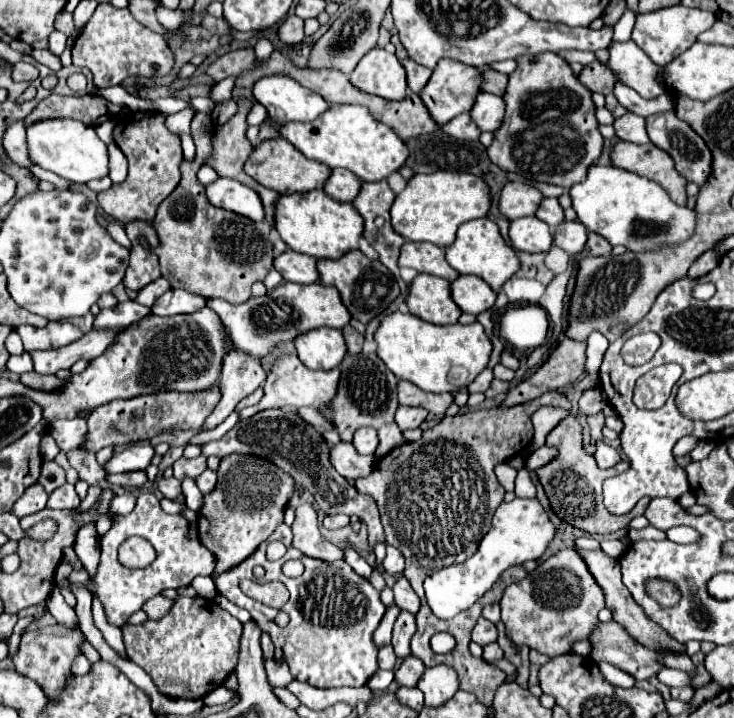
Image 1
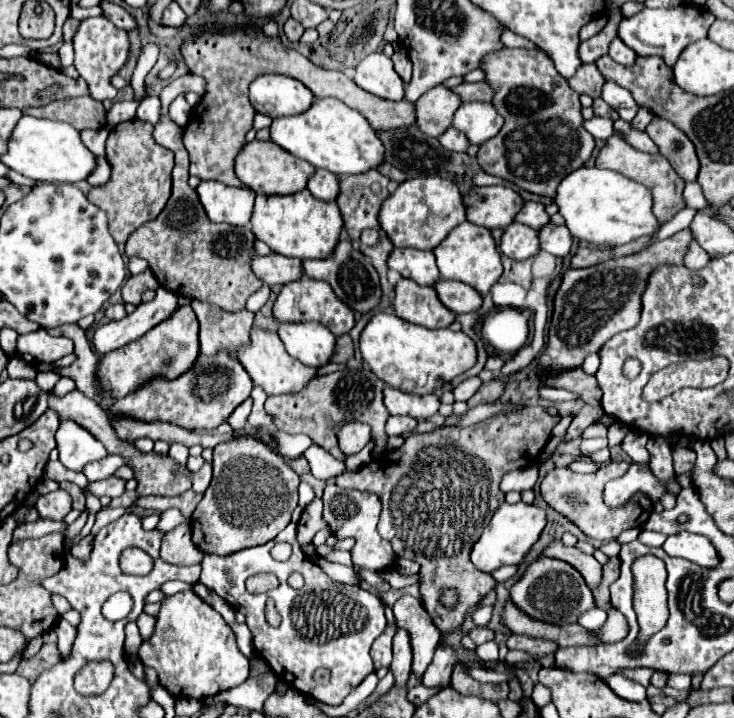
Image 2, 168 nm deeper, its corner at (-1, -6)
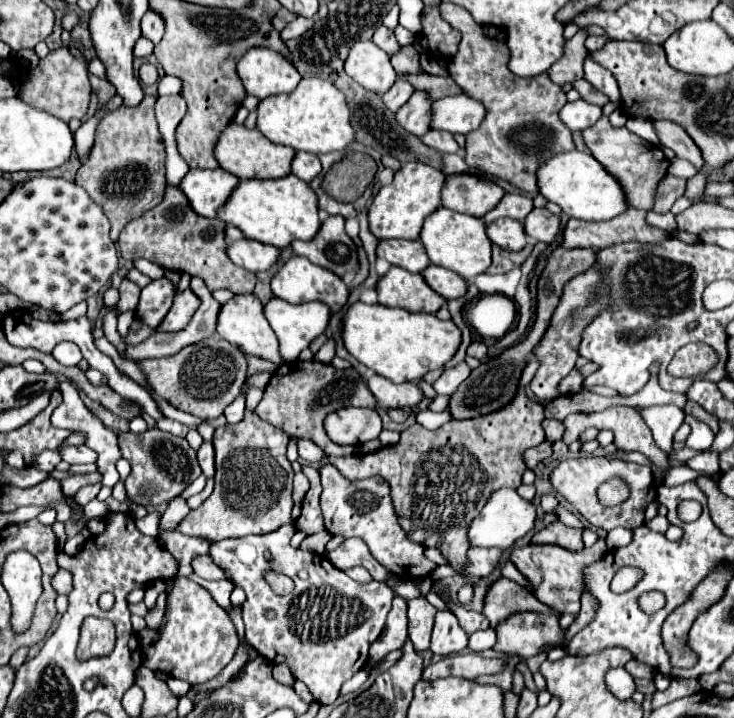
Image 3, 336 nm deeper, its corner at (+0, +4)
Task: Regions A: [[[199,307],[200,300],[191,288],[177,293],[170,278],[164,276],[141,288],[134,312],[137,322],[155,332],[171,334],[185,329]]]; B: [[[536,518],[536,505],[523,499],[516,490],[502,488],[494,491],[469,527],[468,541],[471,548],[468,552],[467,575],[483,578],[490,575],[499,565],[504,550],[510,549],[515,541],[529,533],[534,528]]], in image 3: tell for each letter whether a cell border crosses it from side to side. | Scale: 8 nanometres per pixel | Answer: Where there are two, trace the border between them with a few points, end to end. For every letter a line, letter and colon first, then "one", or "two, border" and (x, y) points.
A: two, border (176, 292), (171, 301), (170, 309), (154, 330)
B: two, border (471, 548), (498, 547), (503, 550)

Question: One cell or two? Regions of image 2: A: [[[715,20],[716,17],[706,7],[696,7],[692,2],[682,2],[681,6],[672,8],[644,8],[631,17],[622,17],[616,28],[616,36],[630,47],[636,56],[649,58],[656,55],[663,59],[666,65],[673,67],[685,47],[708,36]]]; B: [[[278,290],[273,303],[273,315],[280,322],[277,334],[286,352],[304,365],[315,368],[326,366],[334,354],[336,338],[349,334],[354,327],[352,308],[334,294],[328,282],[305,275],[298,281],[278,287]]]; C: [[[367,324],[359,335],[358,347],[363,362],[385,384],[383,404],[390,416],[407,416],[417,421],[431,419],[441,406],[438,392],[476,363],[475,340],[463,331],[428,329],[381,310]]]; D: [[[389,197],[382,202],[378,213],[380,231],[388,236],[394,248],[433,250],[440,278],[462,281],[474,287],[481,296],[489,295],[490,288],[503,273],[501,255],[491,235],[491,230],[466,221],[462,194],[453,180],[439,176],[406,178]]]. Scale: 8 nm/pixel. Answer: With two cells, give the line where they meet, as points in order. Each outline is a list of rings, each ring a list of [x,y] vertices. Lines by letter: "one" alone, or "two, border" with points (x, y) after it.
A: one
B: two, border (280, 322), (316, 321), (326, 326), (337, 337)
C: two, border (385, 386), (388, 385), (405, 392), (420, 395), (430, 392), (437, 393)
D: two, border (465, 220), (460, 222), (432, 249)

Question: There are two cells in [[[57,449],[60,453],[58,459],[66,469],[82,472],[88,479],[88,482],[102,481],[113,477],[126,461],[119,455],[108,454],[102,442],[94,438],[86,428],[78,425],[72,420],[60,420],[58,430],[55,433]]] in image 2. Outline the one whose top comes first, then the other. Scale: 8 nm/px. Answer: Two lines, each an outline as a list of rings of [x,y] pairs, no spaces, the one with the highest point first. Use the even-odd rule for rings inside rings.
[[[60,420],[55,440],[60,453],[58,457],[60,463],[71,471],[81,472],[87,464],[105,459],[108,456],[108,450],[104,448],[102,442],[94,438],[94,435],[86,428],[72,420]]]
[[[108,454],[105,459],[89,463],[82,469],[88,482],[102,481],[113,477],[115,471],[126,465],[126,461],[119,455]]]

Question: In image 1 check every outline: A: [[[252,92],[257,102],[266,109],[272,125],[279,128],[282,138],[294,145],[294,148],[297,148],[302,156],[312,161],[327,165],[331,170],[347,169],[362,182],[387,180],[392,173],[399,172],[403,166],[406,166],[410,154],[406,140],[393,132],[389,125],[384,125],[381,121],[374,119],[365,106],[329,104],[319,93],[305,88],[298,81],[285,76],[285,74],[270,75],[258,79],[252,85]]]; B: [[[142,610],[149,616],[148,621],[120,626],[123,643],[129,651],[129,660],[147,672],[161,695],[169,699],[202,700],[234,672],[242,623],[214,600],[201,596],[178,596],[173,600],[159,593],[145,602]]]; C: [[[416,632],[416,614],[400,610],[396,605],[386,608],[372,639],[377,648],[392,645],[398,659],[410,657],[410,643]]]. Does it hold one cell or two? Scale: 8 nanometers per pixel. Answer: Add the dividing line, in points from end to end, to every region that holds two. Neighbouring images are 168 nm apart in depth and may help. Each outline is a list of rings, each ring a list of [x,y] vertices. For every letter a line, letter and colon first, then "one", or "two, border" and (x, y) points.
A: two, border (330, 104), (327, 109), (313, 120), (303, 123), (293, 121), (278, 127)
B: two, border (174, 600), (171, 608), (161, 618), (149, 620)
C: two, border (400, 610), (392, 626), (391, 644)

